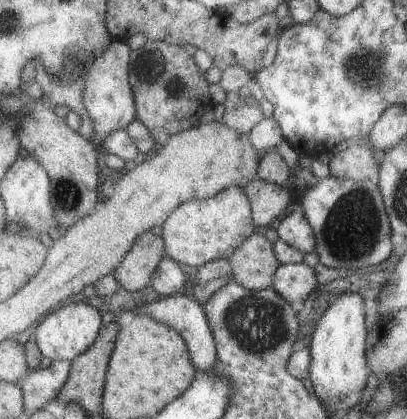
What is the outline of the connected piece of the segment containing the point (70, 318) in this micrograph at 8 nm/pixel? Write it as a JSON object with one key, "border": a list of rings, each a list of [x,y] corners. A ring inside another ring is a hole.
{"border":[[[69,302],[69,304],[61,304],[45,318],[42,318],[41,324],[34,326],[34,337],[40,353],[52,361],[72,361],[95,342],[103,326],[101,323],[102,316],[103,314],[99,309],[88,303]]]}

